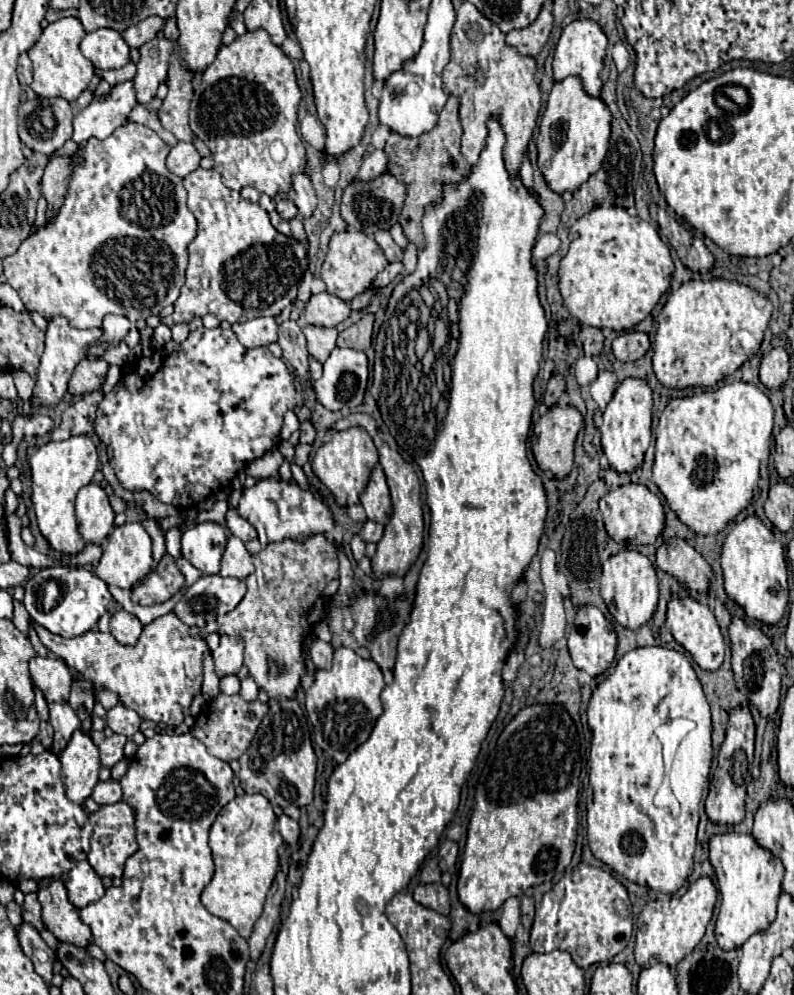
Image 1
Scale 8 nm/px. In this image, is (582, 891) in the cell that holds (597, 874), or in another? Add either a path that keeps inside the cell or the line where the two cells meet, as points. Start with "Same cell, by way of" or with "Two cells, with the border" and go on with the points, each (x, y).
Same cell, by way of (589, 880)

